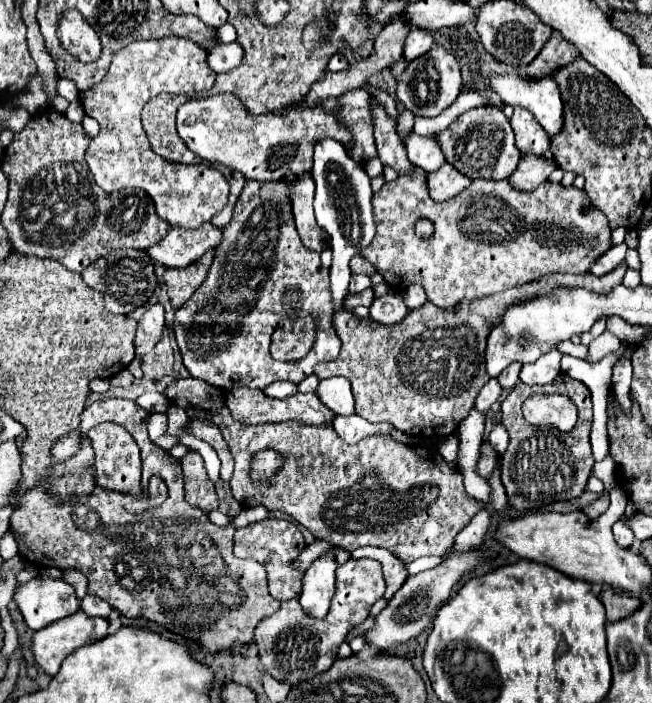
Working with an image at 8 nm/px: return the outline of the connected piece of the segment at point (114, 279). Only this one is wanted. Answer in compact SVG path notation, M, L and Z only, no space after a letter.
M112 250L84 268L80 276L86 286L104 294L104 306L112 314L130 314L138 306L148 302L156 288L154 262L146 252L140 250Z

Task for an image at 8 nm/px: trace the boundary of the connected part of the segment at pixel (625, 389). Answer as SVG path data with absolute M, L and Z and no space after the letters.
M622 358L616 366L614 366L614 376L612 376L612 390L616 394L616 398L620 400L622 406L630 408L630 380L632 380L632 364L630 360Z

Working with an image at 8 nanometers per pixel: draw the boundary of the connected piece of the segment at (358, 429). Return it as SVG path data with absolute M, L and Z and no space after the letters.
M336 416L336 420L332 422L336 434L346 442L346 444L356 444L362 438L374 436L374 434L392 434L394 426L392 424L368 424L364 418L360 416Z

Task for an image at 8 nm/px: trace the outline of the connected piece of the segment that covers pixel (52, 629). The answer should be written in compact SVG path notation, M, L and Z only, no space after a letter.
M78 610L76 614L66 616L62 620L56 620L50 626L34 632L34 636L32 636L32 652L34 652L36 662L44 668L44 672L54 676L60 670L60 666L62 666L62 662L64 662L64 658L68 654L72 654L80 646L86 646L86 644L92 644L92 642L104 638L106 634L108 634L108 620L92 618L92 616L84 614L82 610Z

